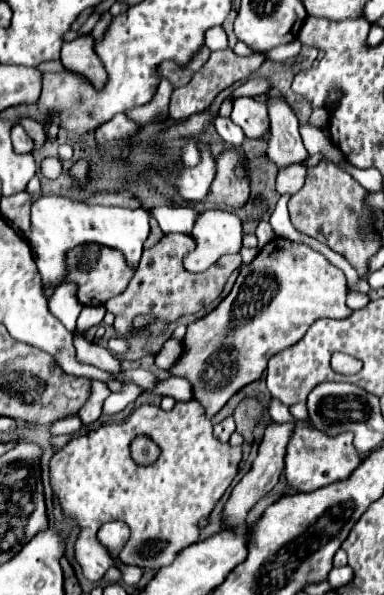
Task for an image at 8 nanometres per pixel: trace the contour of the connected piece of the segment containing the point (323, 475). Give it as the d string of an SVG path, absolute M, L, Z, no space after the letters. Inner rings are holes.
M271 398L267 412L273 422L295 422L295 432L293 432L293 438L287 446L287 456L285 456L285 476L287 476L287 482L293 490L313 492L317 488L323 488L327 484L333 484L337 480L347 478L359 466L361 458L359 458L357 450L353 448L353 434L351 432L331 438L331 436L315 430L307 420L305 422L295 420L289 414L289 408L283 406L275 398Z

